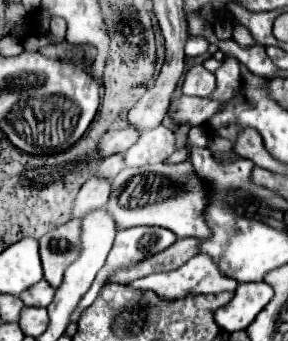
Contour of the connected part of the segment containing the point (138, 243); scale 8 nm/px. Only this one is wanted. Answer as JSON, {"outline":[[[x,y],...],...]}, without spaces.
{"outline":[[[136,226],[136,228],[126,228],[126,230],[118,230],[114,246],[106,258],[106,264],[100,268],[96,280],[92,282],[90,290],[86,292],[86,296],[80,300],[76,312],[72,314],[72,322],[78,322],[78,316],[82,314],[82,310],[86,310],[86,306],[90,306],[98,292],[100,286],[116,272],[122,268],[130,268],[138,262],[142,262],[144,258],[150,258],[162,250],[166,250],[168,246],[172,246],[176,240],[176,236],[166,230],[166,228],[156,228],[156,226]]]}

